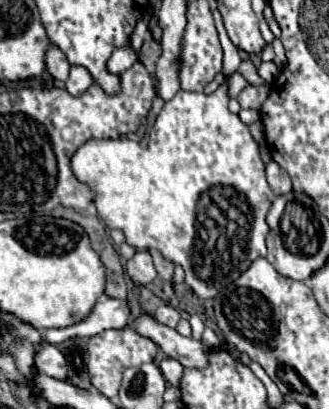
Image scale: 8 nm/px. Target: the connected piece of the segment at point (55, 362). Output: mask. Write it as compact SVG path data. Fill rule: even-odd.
M43 342L37 348L35 356L35 366L39 372L55 378L55 380L65 380L67 378L67 360L65 356L49 342Z

